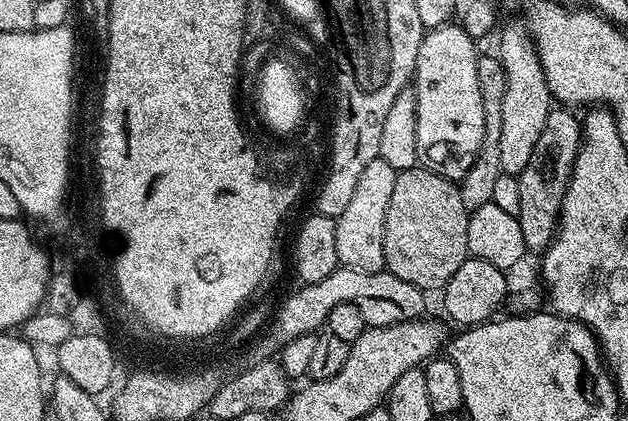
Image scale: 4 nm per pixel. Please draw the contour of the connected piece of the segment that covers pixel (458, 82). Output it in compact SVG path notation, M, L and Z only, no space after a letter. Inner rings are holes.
M451 22L439 28L429 29L420 42L412 77L412 87L416 94L418 164L430 172L435 172L455 182L461 182L464 174L468 174L484 142L484 130L486 129L484 102L480 98L480 78L476 78L480 55L478 47L476 41L462 28L461 23Z

